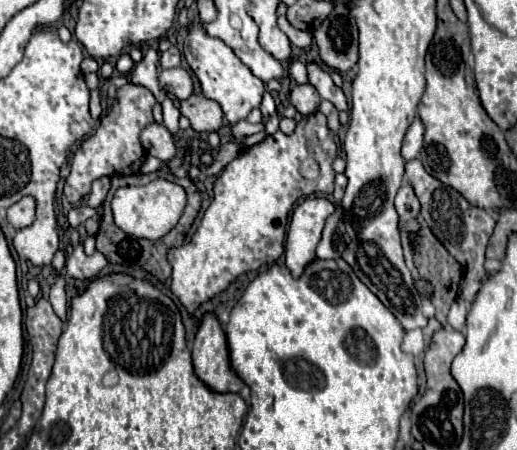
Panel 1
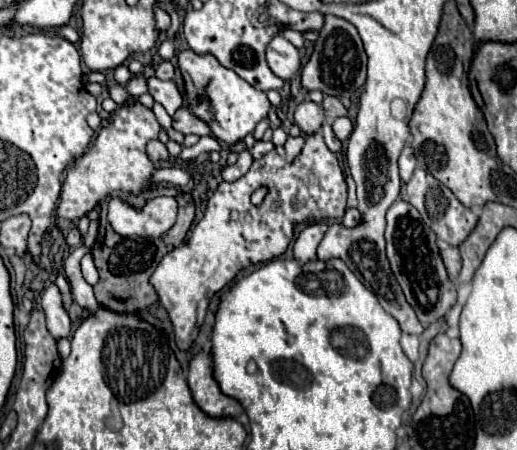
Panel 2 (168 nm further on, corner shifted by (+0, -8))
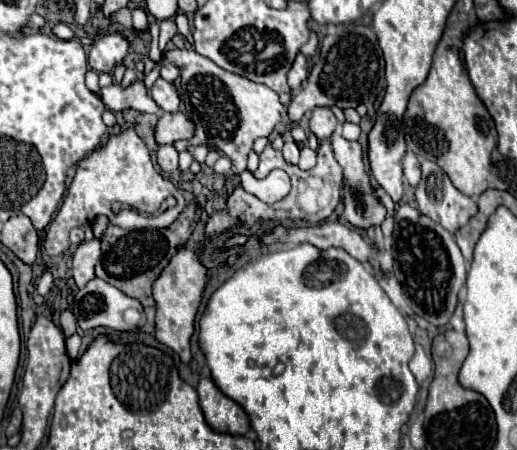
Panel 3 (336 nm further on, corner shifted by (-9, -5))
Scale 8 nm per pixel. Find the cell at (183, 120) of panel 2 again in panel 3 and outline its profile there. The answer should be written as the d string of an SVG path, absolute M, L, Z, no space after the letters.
M165 112L157 122L157 144L173 144L181 138L191 138L195 134L195 124L191 118L187 118L183 112L169 114Z

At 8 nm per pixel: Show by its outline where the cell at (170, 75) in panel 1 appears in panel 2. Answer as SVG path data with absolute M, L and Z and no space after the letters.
M150 77L148 93L154 97L156 103L160 103L168 111L168 115L174 115L174 111L182 105L182 95L174 81L162 81L162 79Z

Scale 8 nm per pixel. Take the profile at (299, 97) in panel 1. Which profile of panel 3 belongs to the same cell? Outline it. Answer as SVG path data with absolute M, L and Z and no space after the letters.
M317 106L313 112L311 112L311 118L309 118L309 128L311 132L319 138L319 140L327 140L333 130L337 128L337 118L335 114L325 108L325 106Z

